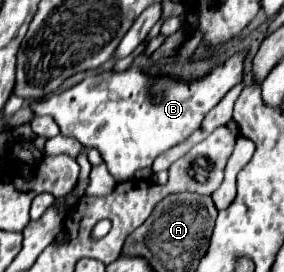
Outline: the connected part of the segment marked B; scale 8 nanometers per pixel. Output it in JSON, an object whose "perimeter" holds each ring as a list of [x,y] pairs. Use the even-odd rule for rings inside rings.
{"perimeter":[[[234,54],[220,68],[212,70],[212,74],[208,74],[200,80],[194,80],[194,82],[174,82],[170,78],[150,78],[150,76],[142,74],[140,66],[130,66],[128,70],[124,70],[120,74],[104,72],[98,76],[88,76],[74,88],[64,90],[62,94],[54,94],[48,100],[32,102],[30,108],[38,116],[44,116],[44,114],[52,116],[54,122],[60,126],[62,134],[76,138],[86,150],[96,148],[102,154],[104,162],[108,164],[110,174],[118,182],[122,182],[122,180],[134,178],[134,174],[138,170],[150,168],[158,154],[184,142],[194,130],[200,128],[202,118],[226,96],[226,92],[230,88],[234,88],[234,84],[238,84],[242,80],[242,58],[244,58],[244,54]]]}

